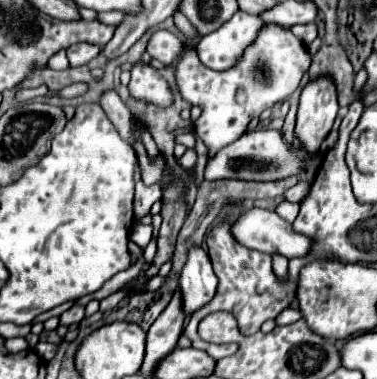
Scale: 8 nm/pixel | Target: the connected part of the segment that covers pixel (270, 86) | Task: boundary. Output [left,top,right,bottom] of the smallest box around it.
[146,23,310,159]

